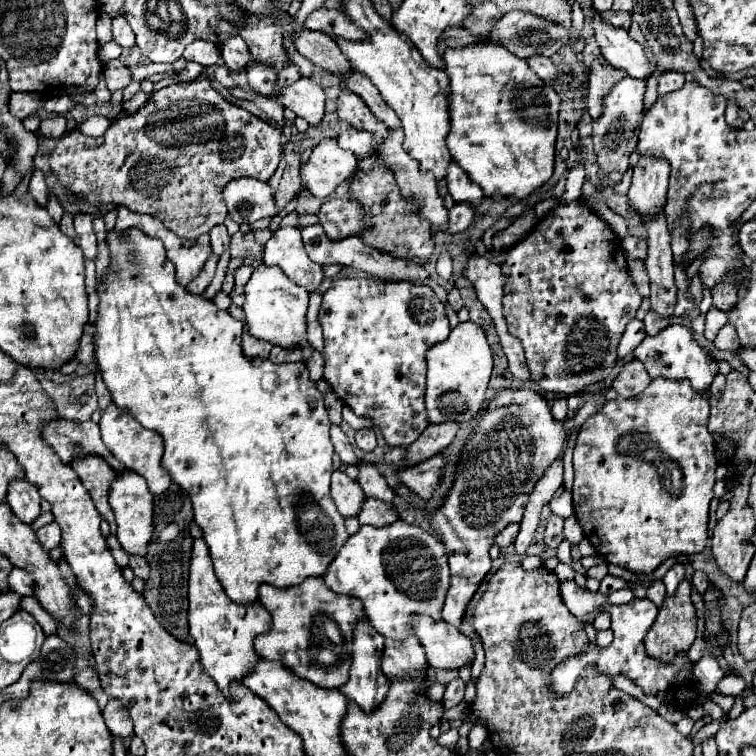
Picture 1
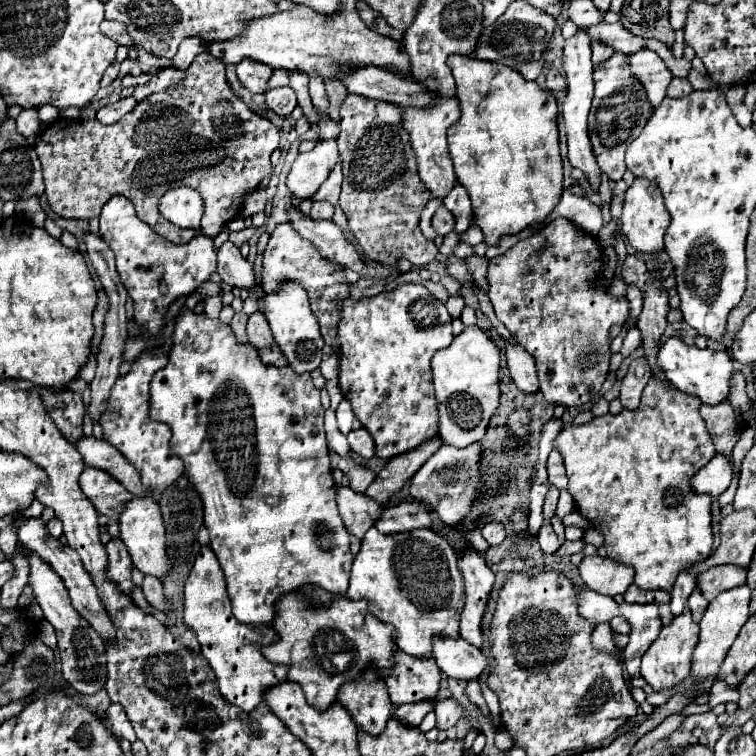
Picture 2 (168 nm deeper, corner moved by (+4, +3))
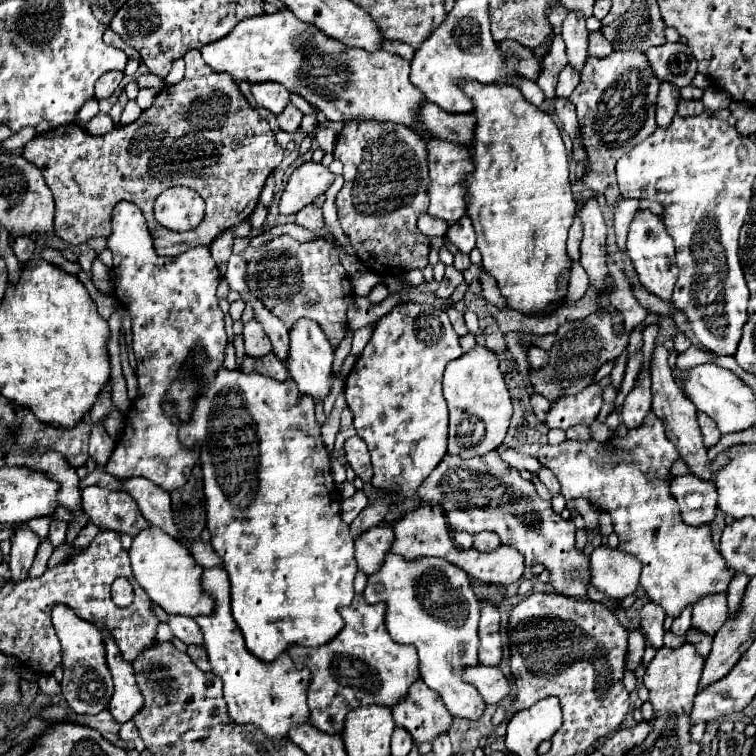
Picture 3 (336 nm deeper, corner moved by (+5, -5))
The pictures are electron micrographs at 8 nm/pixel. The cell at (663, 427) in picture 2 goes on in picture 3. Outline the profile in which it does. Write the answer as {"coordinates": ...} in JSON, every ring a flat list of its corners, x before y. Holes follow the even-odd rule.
{"coordinates":[[649,410,645,422,639,428,627,430,625,438,611,438,609,442,579,442,579,440,563,440,557,446,545,444,537,458,543,466,547,466,561,484,561,494,565,498,585,498,601,512,607,512,613,520,613,532,619,536,619,550,627,552,641,560,643,572,639,586,645,594,659,604,671,618,681,612,681,606,695,604,697,598,715,592,727,592,727,586,733,578,733,572,727,570,719,550,713,544,711,530,707,524,689,526,683,522,677,500,671,494,671,466,681,458,673,442,669,442,661,418]]}

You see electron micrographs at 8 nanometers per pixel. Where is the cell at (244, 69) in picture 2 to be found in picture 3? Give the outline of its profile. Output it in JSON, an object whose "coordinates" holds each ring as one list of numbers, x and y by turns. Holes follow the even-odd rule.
{"coordinates":[[259,82,251,84,251,94,257,102,257,106,267,108,273,114,281,114,285,104,289,102,289,90,277,82]]}

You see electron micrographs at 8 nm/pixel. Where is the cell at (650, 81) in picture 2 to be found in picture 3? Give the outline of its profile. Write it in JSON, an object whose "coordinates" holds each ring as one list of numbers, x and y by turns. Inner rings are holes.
{"coordinates":[[661,82,659,96,657,96,657,124,659,126,669,124,669,118,673,118,677,110,677,100,679,100,679,88,671,82]]}

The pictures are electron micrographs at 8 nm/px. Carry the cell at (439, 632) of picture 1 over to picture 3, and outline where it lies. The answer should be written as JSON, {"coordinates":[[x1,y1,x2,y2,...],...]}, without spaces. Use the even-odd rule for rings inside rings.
{"coordinates":[[483,664,467,666,463,668,461,678,473,684,487,704,501,702,509,692,509,682,497,666,483,666]]}

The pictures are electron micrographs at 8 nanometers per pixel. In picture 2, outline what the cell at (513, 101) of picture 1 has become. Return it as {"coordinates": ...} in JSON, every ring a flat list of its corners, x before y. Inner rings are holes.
{"coordinates":[[450,56,448,66,456,80,456,98,460,102,460,120,448,132,448,154,454,162,458,182,466,188,472,204,476,226,482,228,488,246,498,246,502,236,514,236,526,228,540,228,560,202,564,190,562,156,558,140,558,106,556,98,536,82,528,82,520,72,478,58]]}

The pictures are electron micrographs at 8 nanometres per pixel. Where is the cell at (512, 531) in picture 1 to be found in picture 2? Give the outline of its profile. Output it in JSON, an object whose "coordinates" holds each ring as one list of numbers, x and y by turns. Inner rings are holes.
{"coordinates":[[486,522,486,524,482,526,482,536,484,536,484,540,486,540,490,546,502,544,502,540,506,538,504,524,500,524,500,522]]}

